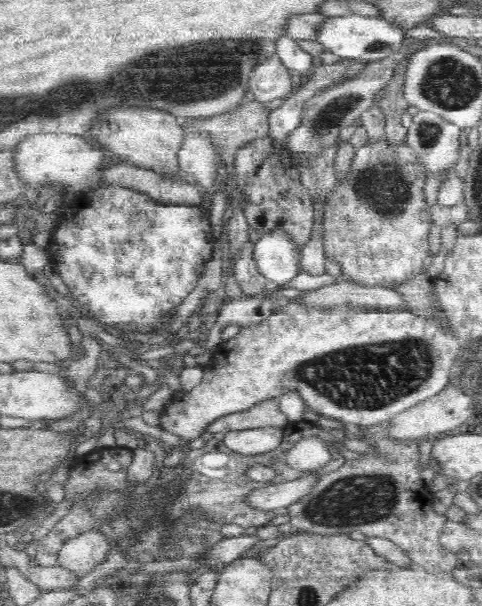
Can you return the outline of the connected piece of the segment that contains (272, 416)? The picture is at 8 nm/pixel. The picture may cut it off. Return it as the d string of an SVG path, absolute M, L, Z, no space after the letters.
M278 397L266 398L266 400L258 400L246 410L222 416L222 418L215 420L206 431L220 436L230 430L262 428L262 426L285 426L288 423L287 416L279 407Z

